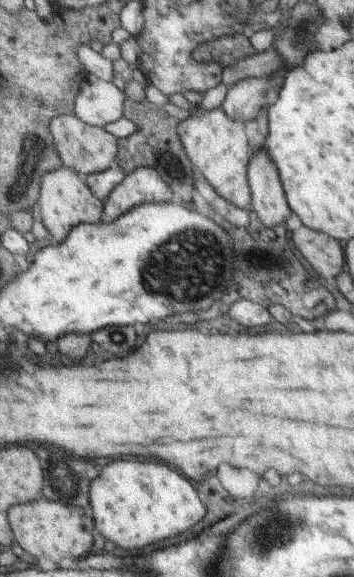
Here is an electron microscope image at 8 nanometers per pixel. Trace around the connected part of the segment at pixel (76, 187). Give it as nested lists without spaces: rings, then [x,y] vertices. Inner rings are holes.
[[[56,167],[42,174],[39,183],[39,198],[37,205],[37,218],[44,223],[48,232],[62,243],[77,225],[82,223],[99,224],[105,221],[103,204],[90,188],[85,184],[83,177],[67,167]]]

